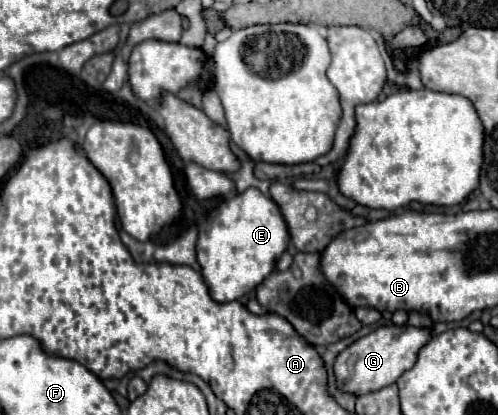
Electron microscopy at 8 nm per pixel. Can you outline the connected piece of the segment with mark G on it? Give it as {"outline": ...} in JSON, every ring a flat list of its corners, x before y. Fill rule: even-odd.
{"outline":[[388,325,372,331,370,335,354,341,348,349,338,353,334,361,336,387,344,393,352,393,358,397,358,393,372,393,374,389,396,383,396,379,416,363,418,351,422,345,428,343,428,339,430,329,418,329,410,325]]}

